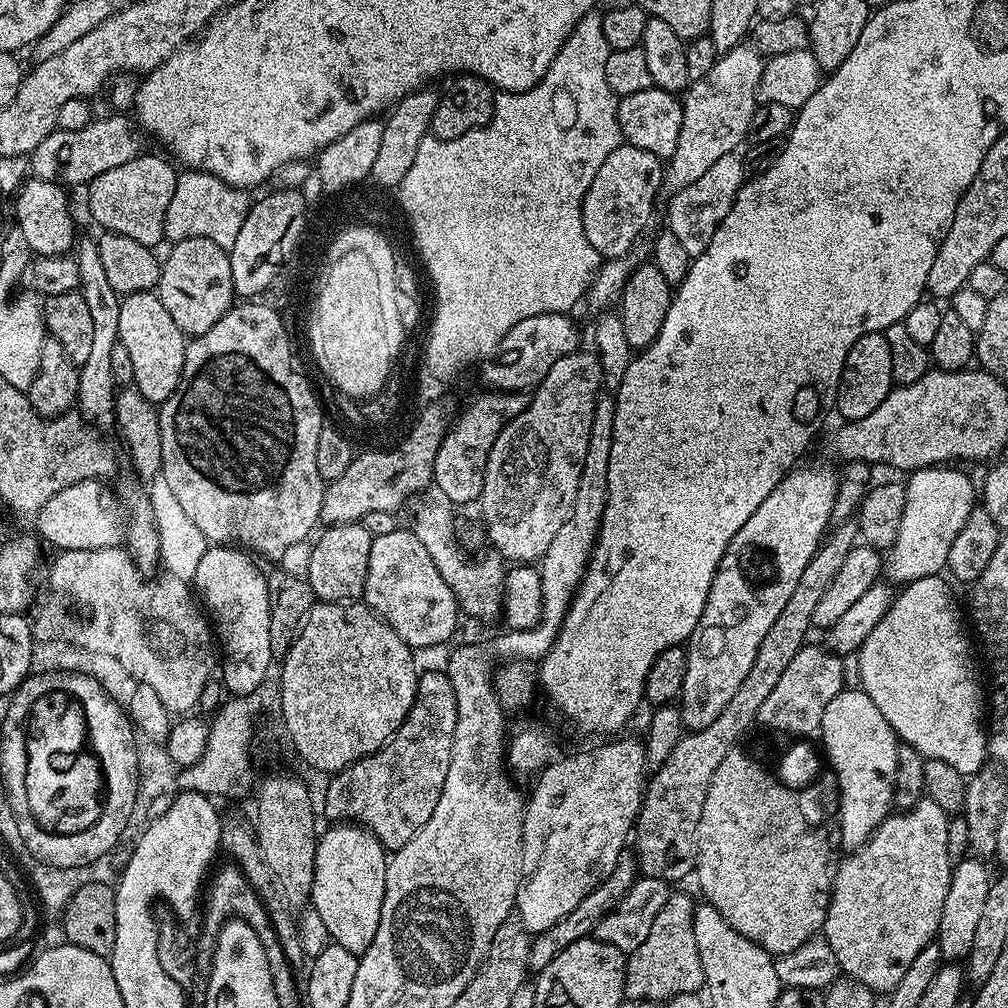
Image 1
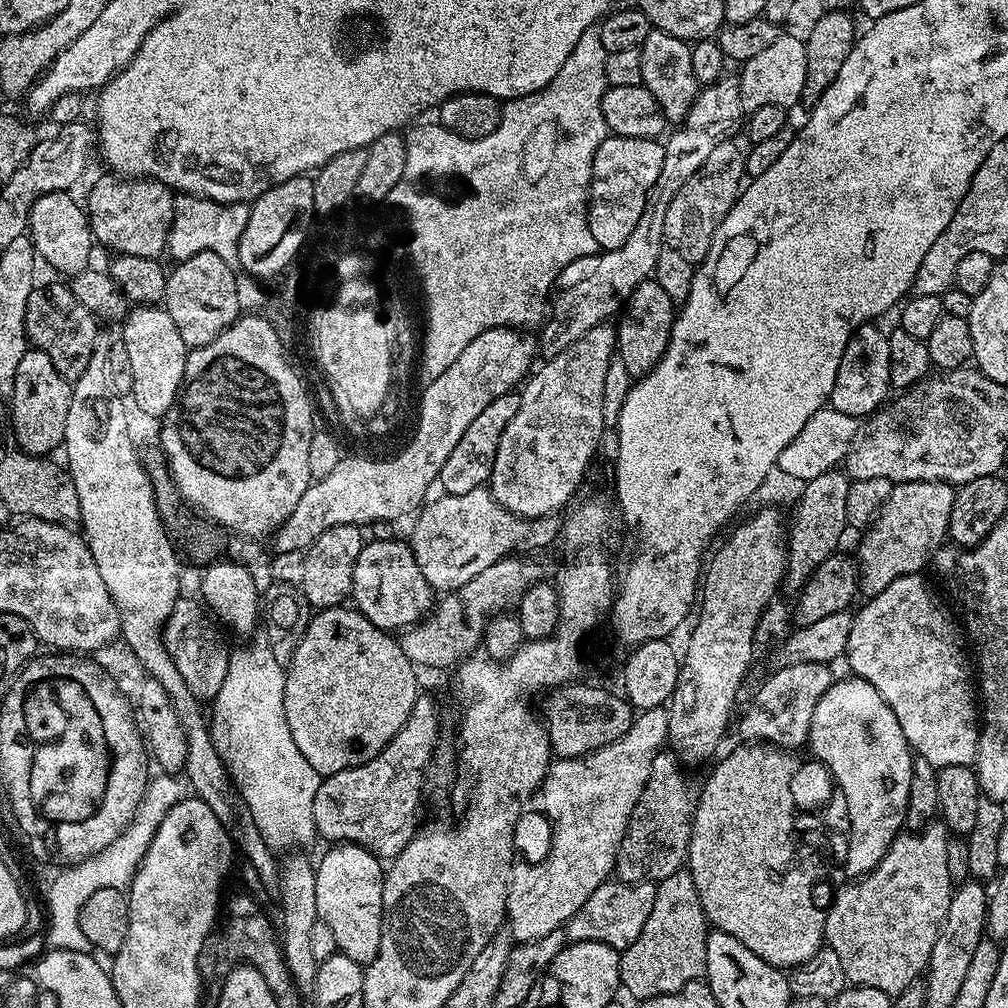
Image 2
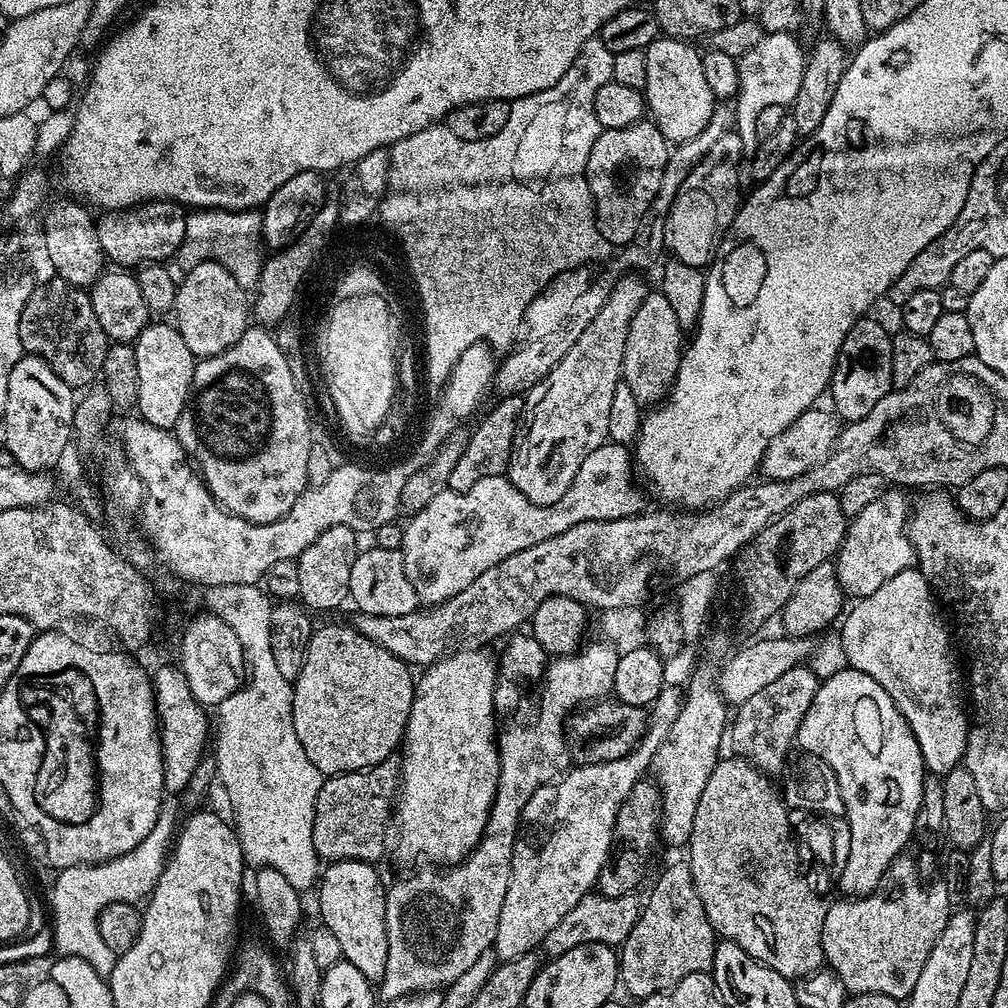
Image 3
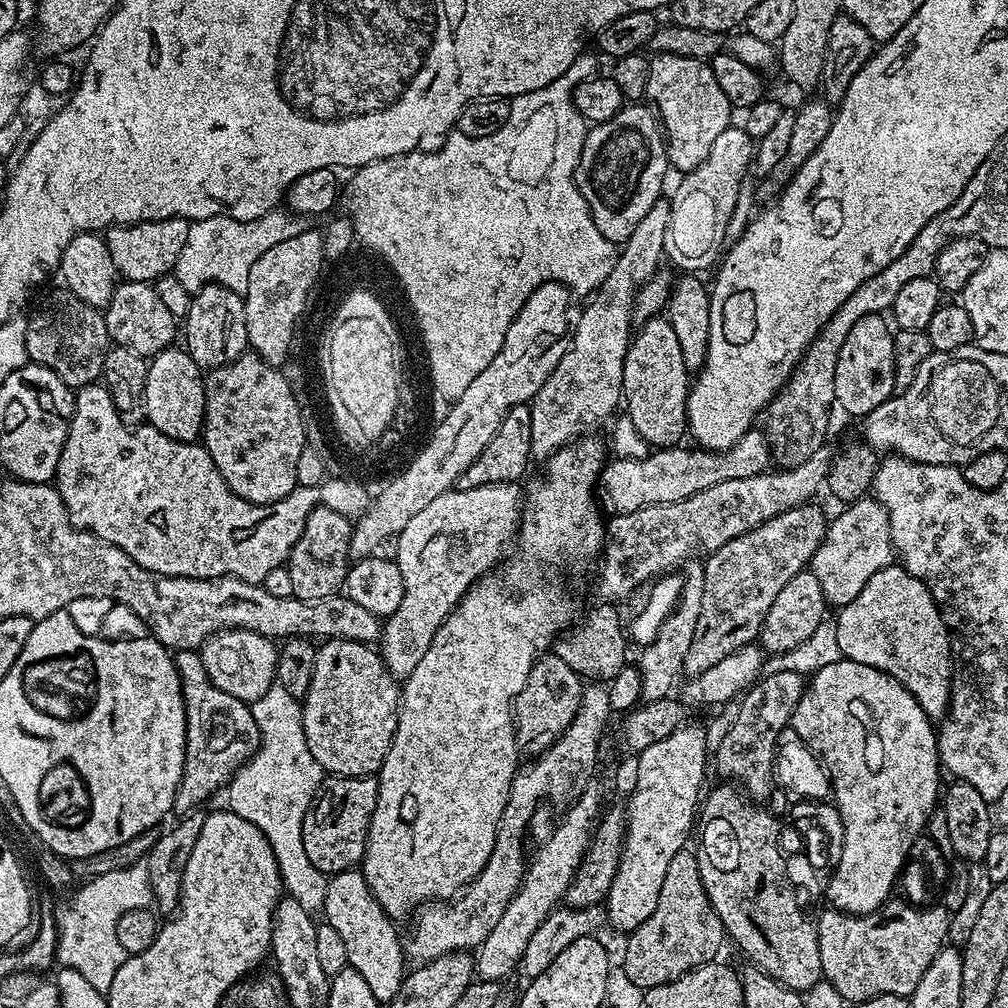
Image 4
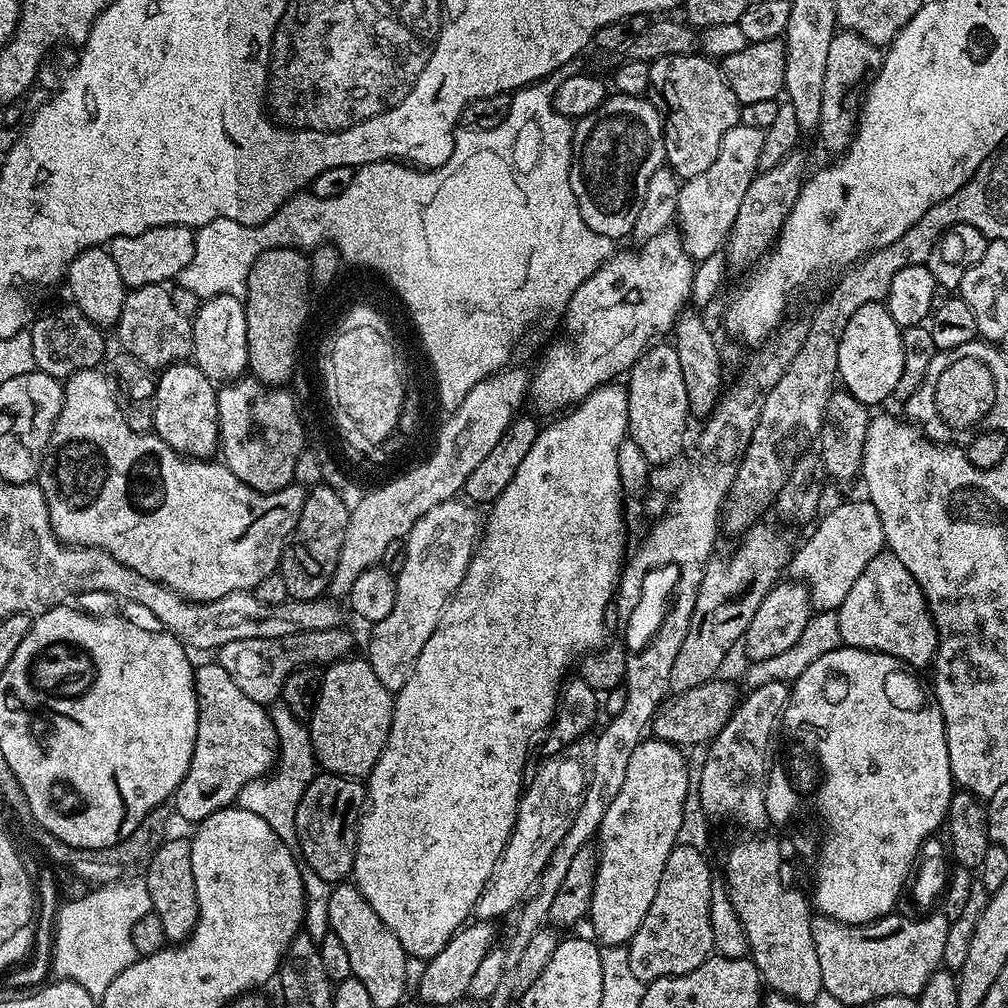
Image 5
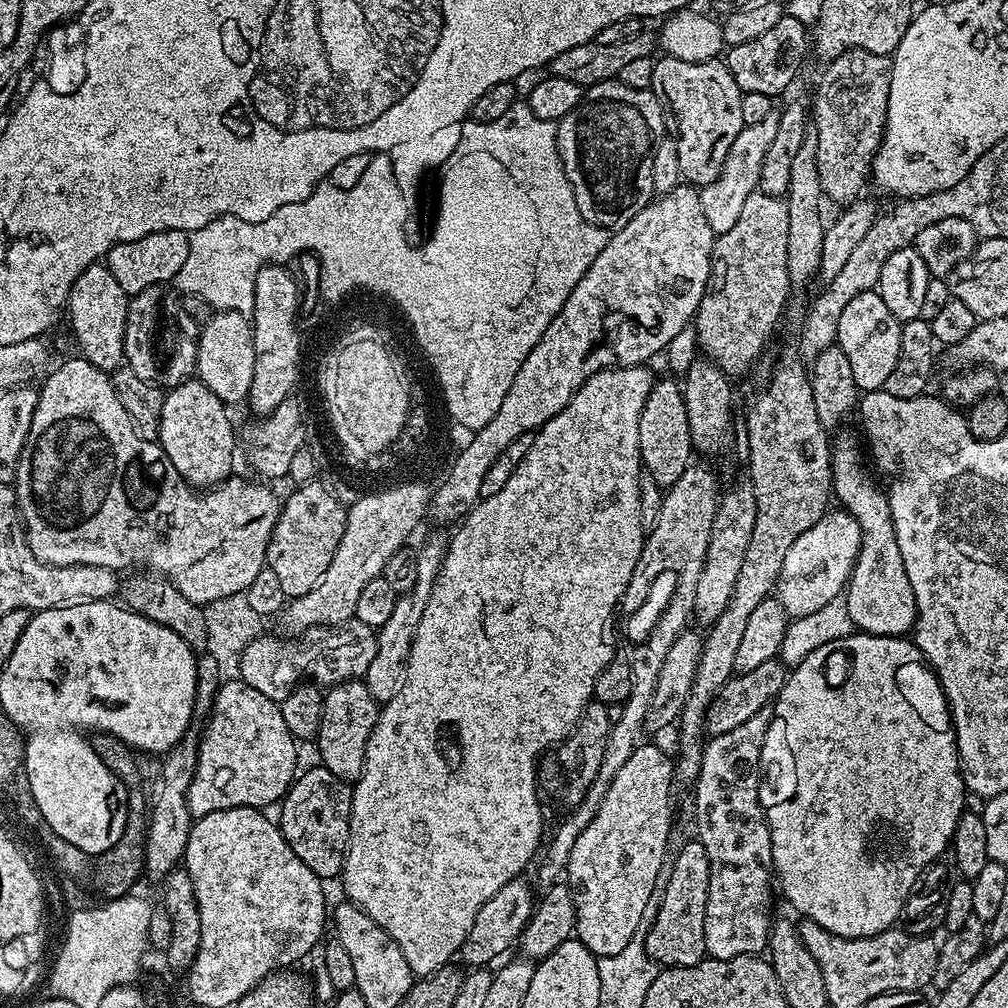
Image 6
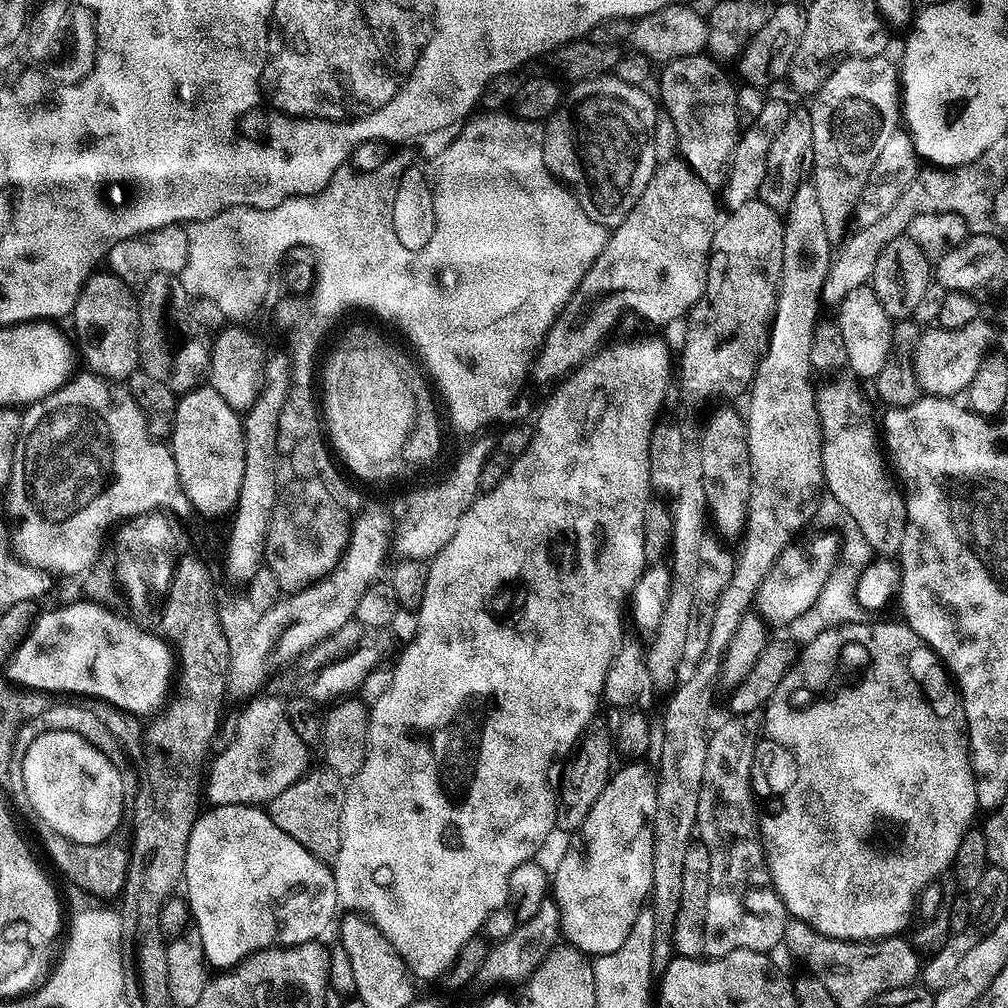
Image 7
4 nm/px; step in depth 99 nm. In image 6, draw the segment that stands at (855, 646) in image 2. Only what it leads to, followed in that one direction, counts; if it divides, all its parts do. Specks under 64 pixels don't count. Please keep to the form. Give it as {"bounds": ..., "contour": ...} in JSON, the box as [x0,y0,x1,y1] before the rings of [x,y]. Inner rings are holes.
{"bounds":[832,441,916,637],"contour":[[[835,441],[832,490],[835,499],[840,499],[839,507],[851,514],[862,530],[860,553],[846,589],[848,613],[859,631],[875,636],[907,637],[916,626],[914,590],[910,590],[910,578],[906,578],[906,566],[902,566],[902,550],[898,550],[885,489],[872,481],[870,468],[869,472],[859,450],[852,448],[850,441]]]}

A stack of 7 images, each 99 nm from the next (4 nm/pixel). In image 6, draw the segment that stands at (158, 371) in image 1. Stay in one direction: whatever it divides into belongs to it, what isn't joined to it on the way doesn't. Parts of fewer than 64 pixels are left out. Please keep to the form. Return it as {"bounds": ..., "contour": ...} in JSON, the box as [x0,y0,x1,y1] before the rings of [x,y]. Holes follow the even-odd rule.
{"bounds":[158,378,236,490],"contour":[[[196,378],[185,380],[165,395],[158,443],[166,458],[174,462],[174,470],[197,490],[215,488],[233,475],[236,432],[228,412],[225,404]]]}

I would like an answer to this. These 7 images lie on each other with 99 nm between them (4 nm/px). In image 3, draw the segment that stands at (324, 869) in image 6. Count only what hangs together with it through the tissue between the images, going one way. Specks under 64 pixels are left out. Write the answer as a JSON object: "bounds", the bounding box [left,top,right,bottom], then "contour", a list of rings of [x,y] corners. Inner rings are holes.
{"bounds":[313,754,400,865],"contour":[[[396,754],[361,772],[327,777],[318,792],[313,818],[314,850],[321,861],[365,860],[375,865],[382,859],[399,790],[400,756]]]}

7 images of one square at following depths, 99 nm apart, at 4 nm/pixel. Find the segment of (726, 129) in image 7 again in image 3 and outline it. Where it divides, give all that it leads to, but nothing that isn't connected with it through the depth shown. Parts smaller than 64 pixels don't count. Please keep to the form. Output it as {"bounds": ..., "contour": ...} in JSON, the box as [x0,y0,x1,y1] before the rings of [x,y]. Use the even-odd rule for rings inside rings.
{"bounds":[642,38,718,146],"contour":[[[658,38],[649,48],[644,49],[646,54],[646,86],[642,90],[646,101],[647,111],[650,113],[651,123],[664,135],[669,145],[675,146],[682,142],[690,142],[690,138],[698,138],[702,130],[710,122],[714,110],[718,107],[716,95],[710,90],[709,83],[702,71],[702,52],[696,49],[695,43],[675,38]]]}

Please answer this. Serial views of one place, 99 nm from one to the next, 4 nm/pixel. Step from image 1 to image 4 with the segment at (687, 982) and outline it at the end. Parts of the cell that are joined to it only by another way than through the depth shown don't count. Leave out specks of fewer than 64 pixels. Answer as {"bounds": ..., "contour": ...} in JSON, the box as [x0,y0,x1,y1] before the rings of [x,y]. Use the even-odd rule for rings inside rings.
{"bounds":[622,851,726,990],"contour":[[[695,851],[674,854],[666,869],[666,878],[662,881],[654,914],[650,914],[642,926],[632,931],[627,940],[622,967],[626,970],[626,978],[630,978],[634,986],[645,990],[685,976],[687,972],[713,963],[719,957],[716,955],[724,940],[726,944],[724,924],[718,918],[703,885]]]}

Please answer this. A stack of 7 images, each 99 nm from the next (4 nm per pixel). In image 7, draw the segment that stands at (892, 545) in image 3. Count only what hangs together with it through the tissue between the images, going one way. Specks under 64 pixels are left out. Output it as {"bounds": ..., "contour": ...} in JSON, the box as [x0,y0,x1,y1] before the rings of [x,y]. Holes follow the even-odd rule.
{"bounds":[755,532,840,626],"contour":[[[830,532],[813,538],[809,544],[793,543],[778,554],[774,566],[770,566],[770,574],[762,578],[760,589],[756,595],[755,611],[761,620],[769,626],[786,626],[798,618],[798,614],[806,614],[818,602],[818,594],[822,594],[822,586],[836,569],[840,548],[837,538]]]}

